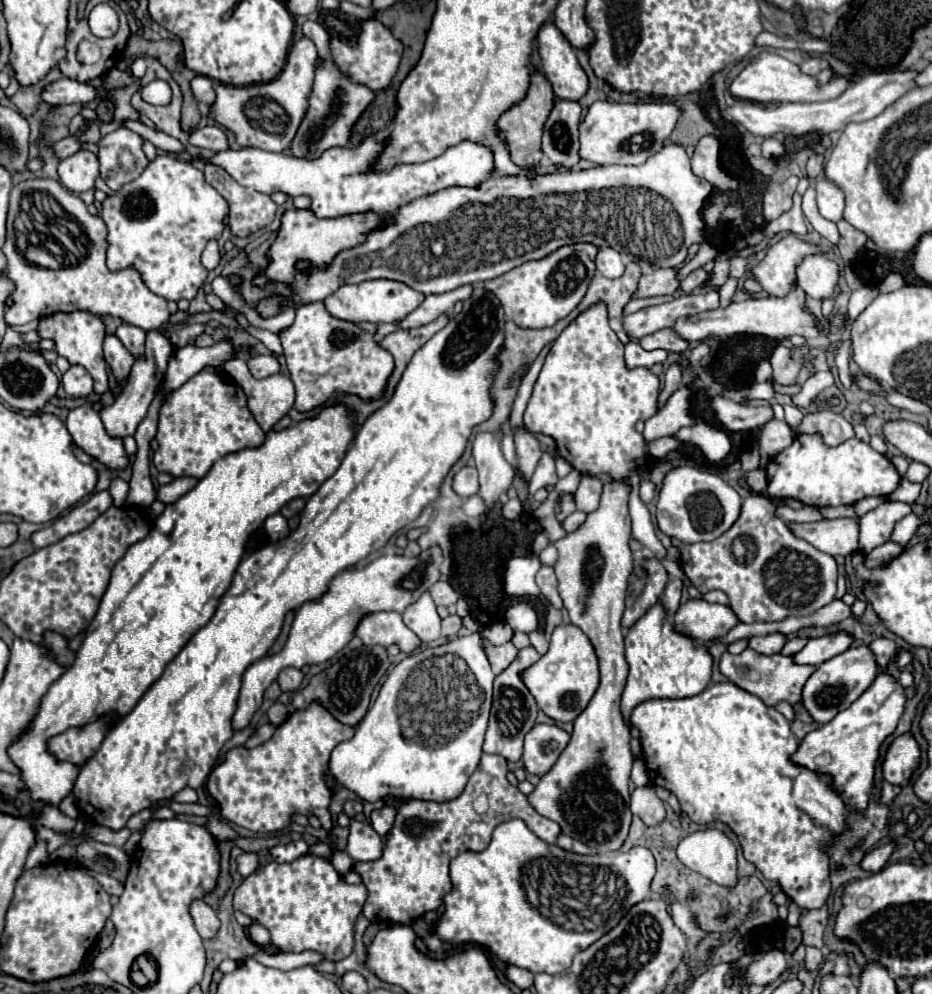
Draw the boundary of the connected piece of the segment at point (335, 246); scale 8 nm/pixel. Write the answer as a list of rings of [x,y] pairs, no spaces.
[[[294,208],[294,210],[284,212],[278,238],[276,238],[274,246],[268,250],[268,256],[272,258],[272,262],[260,276],[254,278],[254,284],[258,284],[258,286],[264,286],[264,282],[280,282],[286,286],[292,284],[292,280],[298,274],[298,270],[296,270],[298,258],[310,260],[312,266],[316,266],[316,268],[326,268],[326,264],[330,264],[330,260],[338,252],[362,244],[362,240],[366,238],[366,228],[370,228],[370,224],[378,224],[378,220],[382,220],[382,218],[374,216],[374,212],[370,212],[370,216],[342,216],[338,220],[318,220],[310,210]]]

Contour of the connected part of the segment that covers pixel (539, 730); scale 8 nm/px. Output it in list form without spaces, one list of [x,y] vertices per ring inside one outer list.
[[[534,724],[534,728],[524,738],[524,766],[530,774],[544,776],[562,750],[566,748],[570,734],[556,724]]]

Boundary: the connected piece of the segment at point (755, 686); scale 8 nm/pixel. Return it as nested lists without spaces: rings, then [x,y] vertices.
[[[746,648],[738,656],[724,652],[720,658],[720,672],[730,682],[740,686],[742,690],[758,696],[766,706],[776,706],[780,700],[786,700],[790,704],[798,704],[800,696],[802,696],[802,686],[814,670],[816,670],[814,666],[798,668],[798,664],[790,664],[790,656],[780,656],[780,654],[762,656],[758,652],[750,652],[750,648]]]

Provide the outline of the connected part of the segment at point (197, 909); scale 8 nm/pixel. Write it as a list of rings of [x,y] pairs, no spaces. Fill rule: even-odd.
[[[192,900],[190,916],[194,918],[194,926],[204,940],[208,940],[210,936],[214,936],[214,932],[218,932],[218,918],[204,900]]]

